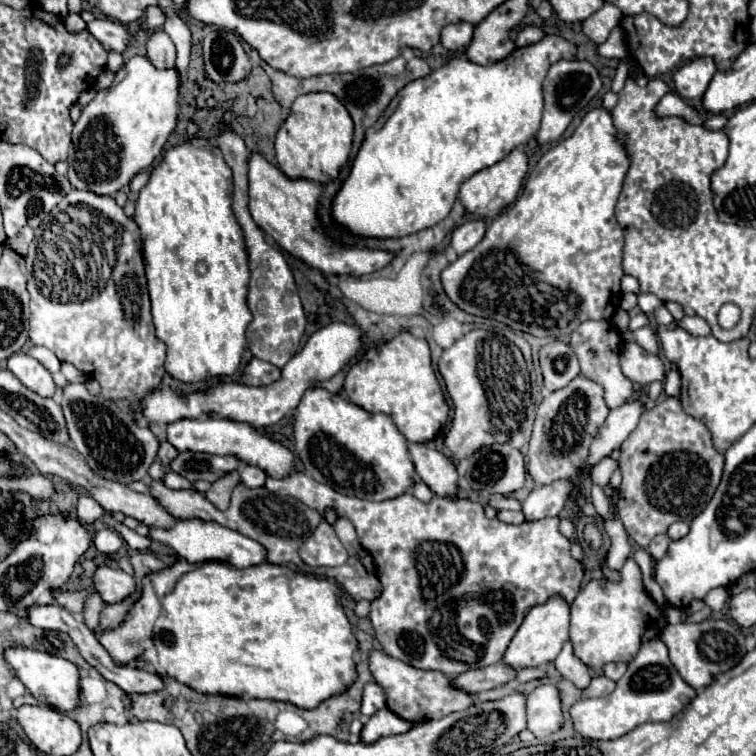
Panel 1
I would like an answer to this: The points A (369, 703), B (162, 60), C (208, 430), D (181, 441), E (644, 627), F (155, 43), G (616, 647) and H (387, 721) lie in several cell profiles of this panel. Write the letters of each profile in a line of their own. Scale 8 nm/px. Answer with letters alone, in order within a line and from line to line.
A
B F
C D
E G
H

